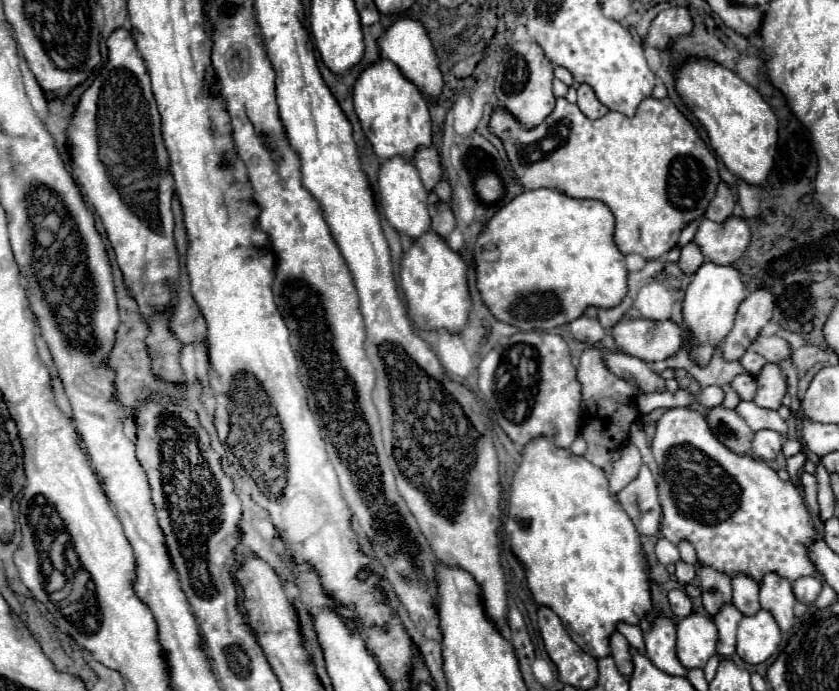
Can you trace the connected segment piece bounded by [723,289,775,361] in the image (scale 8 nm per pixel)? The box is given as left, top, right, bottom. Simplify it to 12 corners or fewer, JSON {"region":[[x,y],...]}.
{"region":[[753,291],[741,305],[723,357],[739,359],[771,319],[775,299]]}

